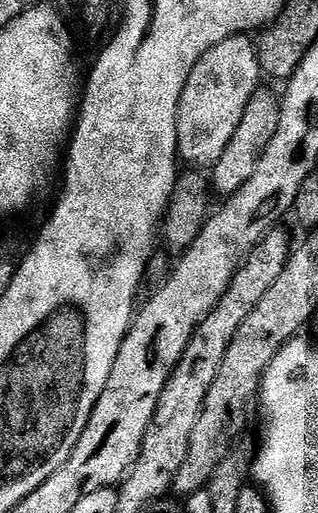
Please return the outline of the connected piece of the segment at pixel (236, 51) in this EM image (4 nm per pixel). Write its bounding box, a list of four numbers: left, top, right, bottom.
[176,36,262,170]

